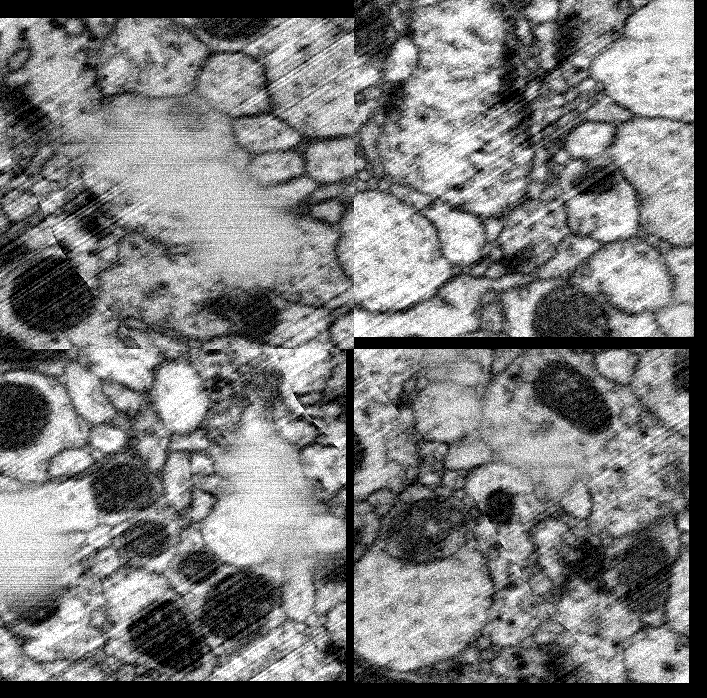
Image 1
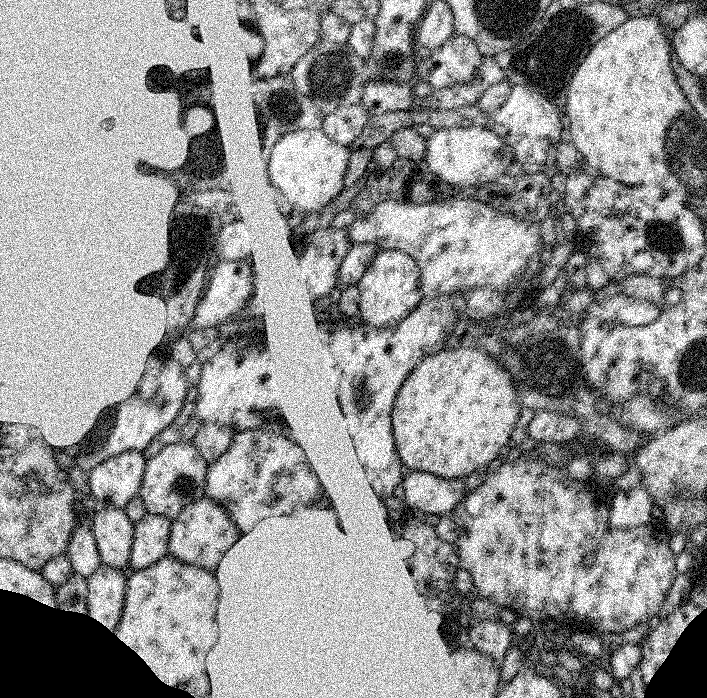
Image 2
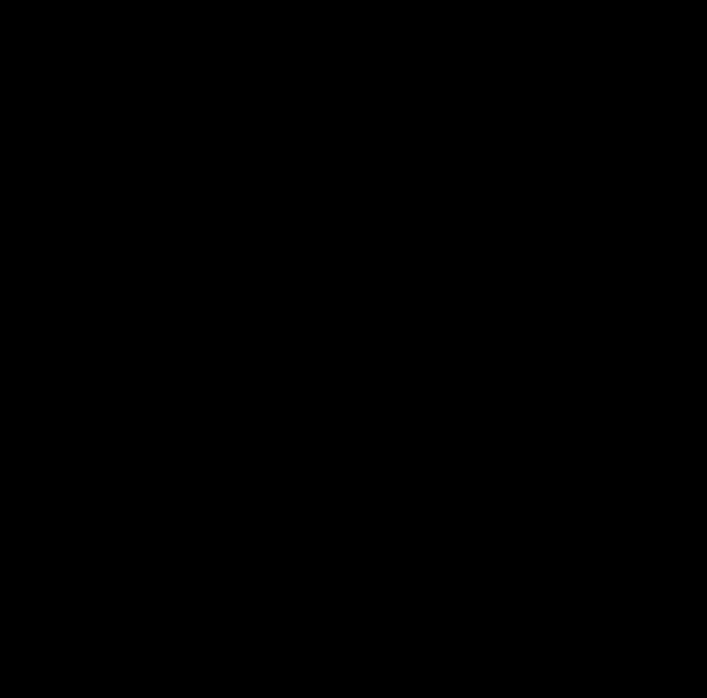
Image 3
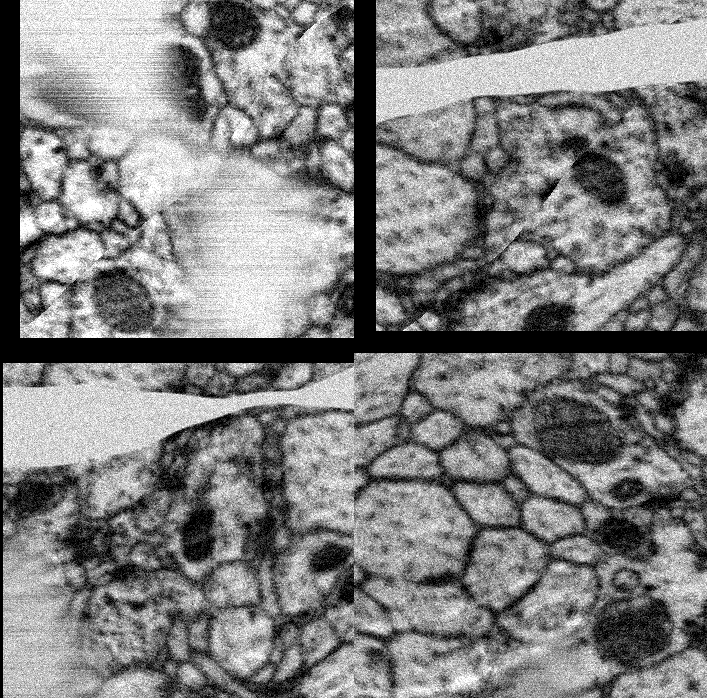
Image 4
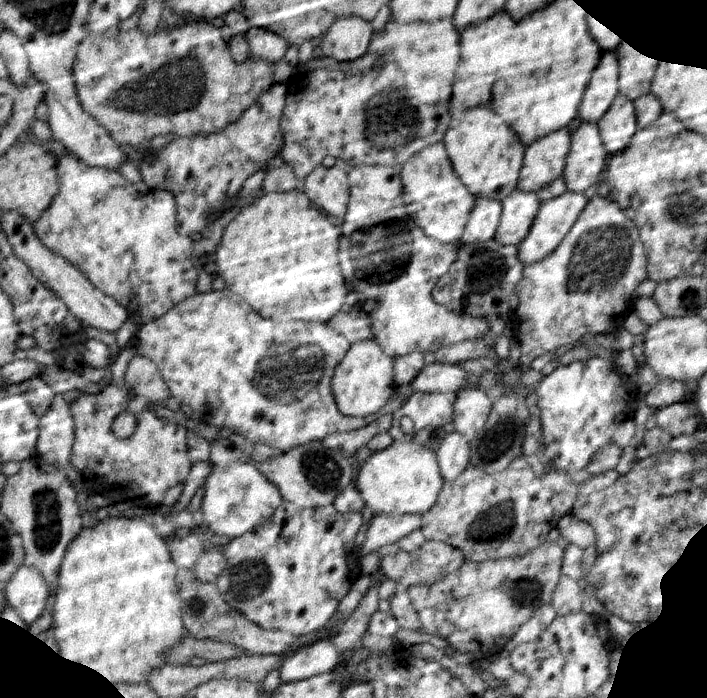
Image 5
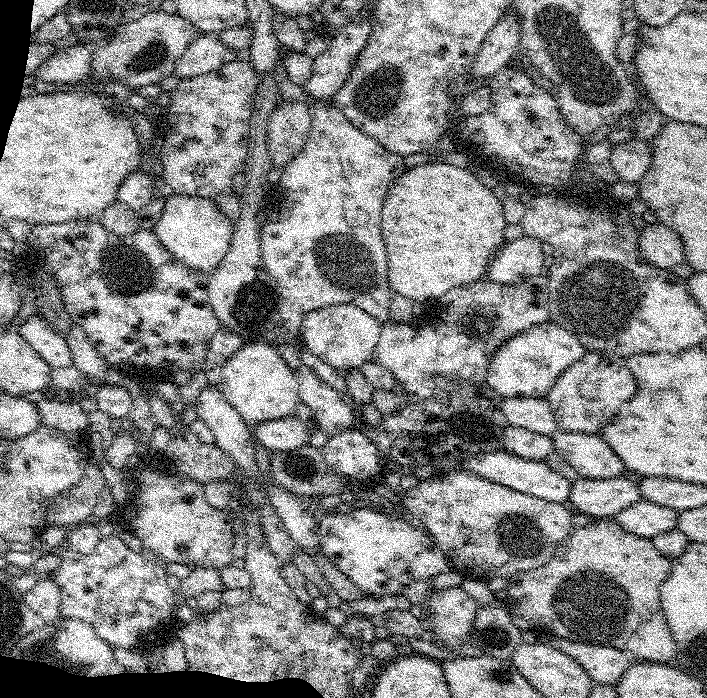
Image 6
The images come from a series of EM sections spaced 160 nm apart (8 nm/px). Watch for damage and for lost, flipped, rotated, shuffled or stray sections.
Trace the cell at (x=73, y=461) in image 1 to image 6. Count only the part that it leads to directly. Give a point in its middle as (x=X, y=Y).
(x=37, y=331)

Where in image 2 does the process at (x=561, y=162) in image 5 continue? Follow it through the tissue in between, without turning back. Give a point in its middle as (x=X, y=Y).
(x=149, y=540)

